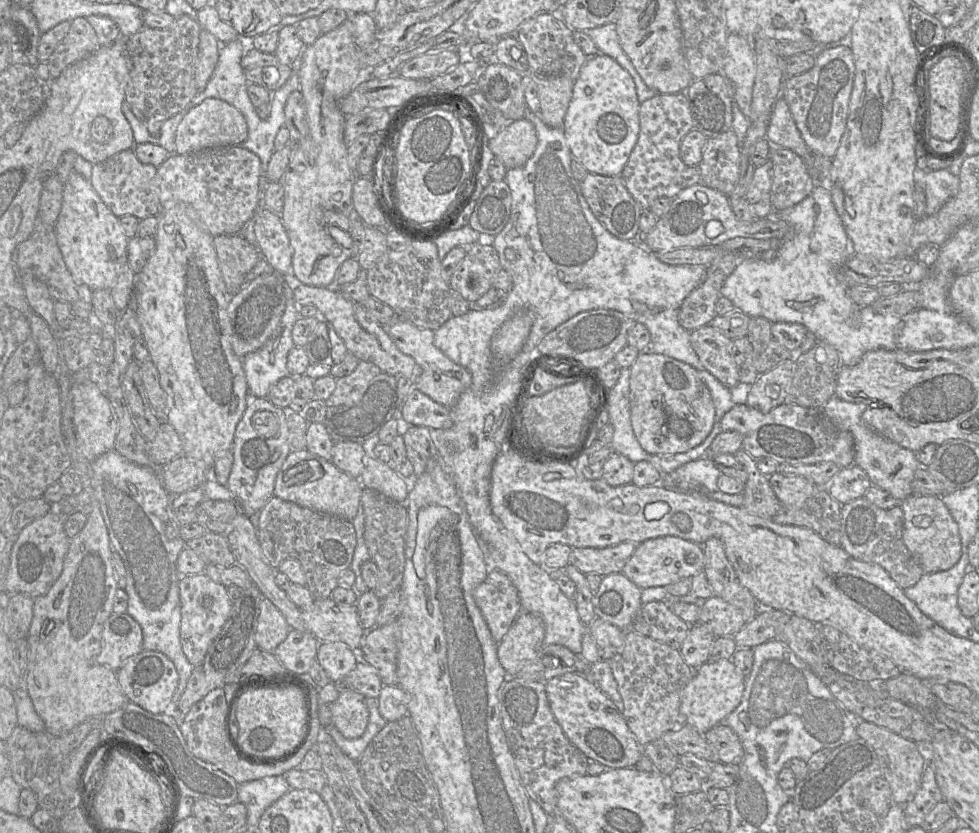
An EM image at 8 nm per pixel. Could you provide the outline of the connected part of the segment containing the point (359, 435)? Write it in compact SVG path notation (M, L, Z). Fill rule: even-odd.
M360 361L350 375L336 379L335 390L325 401L323 425L334 443L363 444L377 436L389 420L399 417L403 403L398 392L397 377L387 374L373 363Z

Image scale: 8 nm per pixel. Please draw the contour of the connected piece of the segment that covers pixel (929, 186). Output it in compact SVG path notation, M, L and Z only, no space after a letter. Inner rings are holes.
M940 169L919 171L917 184L921 184L925 191L926 215L933 215L957 195L960 181L948 169Z

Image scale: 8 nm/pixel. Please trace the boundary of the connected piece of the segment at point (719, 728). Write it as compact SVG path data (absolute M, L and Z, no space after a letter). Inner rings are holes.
M720 723L704 734L719 761L738 765L744 756L744 748L737 734L726 724Z

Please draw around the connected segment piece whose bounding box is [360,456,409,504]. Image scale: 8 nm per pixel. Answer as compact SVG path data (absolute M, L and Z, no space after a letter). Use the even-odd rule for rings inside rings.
M366 457L366 464L360 476L363 487L375 490L391 499L405 504L408 490L405 480L390 464L374 457Z

